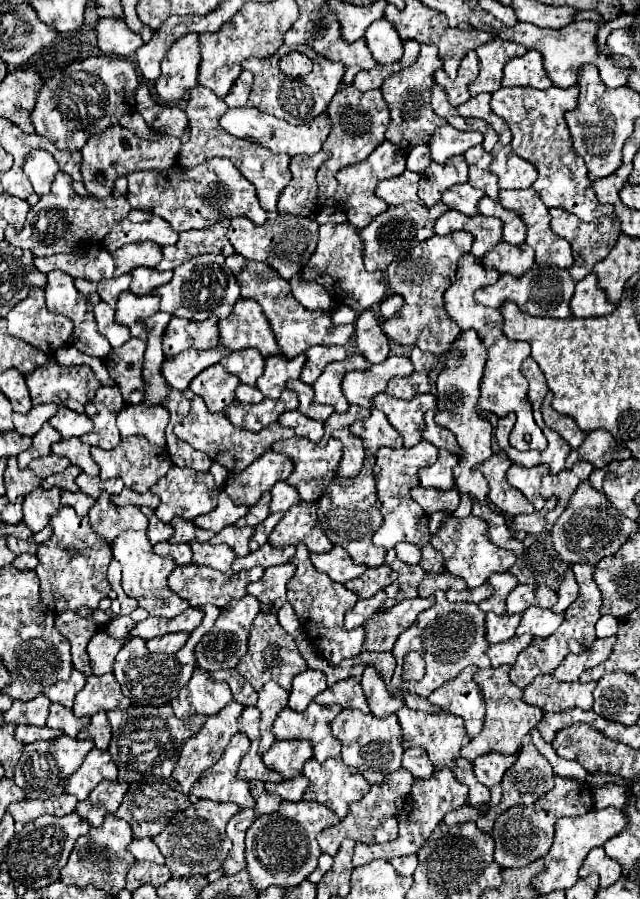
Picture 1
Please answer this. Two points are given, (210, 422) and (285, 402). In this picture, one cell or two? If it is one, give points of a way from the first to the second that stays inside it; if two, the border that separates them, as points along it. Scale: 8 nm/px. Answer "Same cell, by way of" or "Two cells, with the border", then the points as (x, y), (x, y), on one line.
Two cells, with the border (224, 411), (229, 416), (231, 423), (240, 425), (249, 431), (259, 432), (278, 422)

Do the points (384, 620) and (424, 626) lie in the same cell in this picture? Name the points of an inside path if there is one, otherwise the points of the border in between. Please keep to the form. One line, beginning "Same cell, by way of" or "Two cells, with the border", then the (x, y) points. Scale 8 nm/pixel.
Two cells, with the border (391, 652), (397, 637), (411, 627), (423, 611), (430, 609), (434, 605), (434, 596)

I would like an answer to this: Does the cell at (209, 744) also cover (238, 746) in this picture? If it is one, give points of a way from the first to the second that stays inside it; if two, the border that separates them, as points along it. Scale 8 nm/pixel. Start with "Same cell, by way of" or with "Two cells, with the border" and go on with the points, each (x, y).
Two cells, with the border (196, 782), (200, 781), (201, 775), (206, 770), (209, 770), (209, 767), (217, 763), (233, 735), (236, 735), (238, 732)

